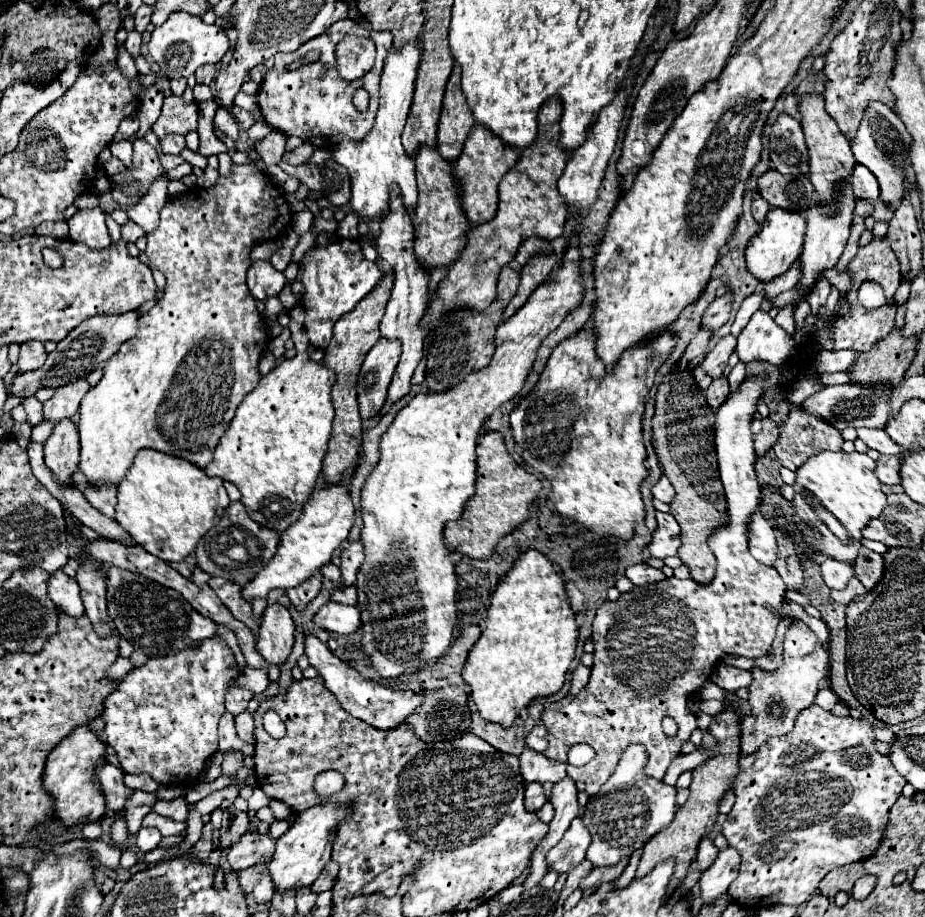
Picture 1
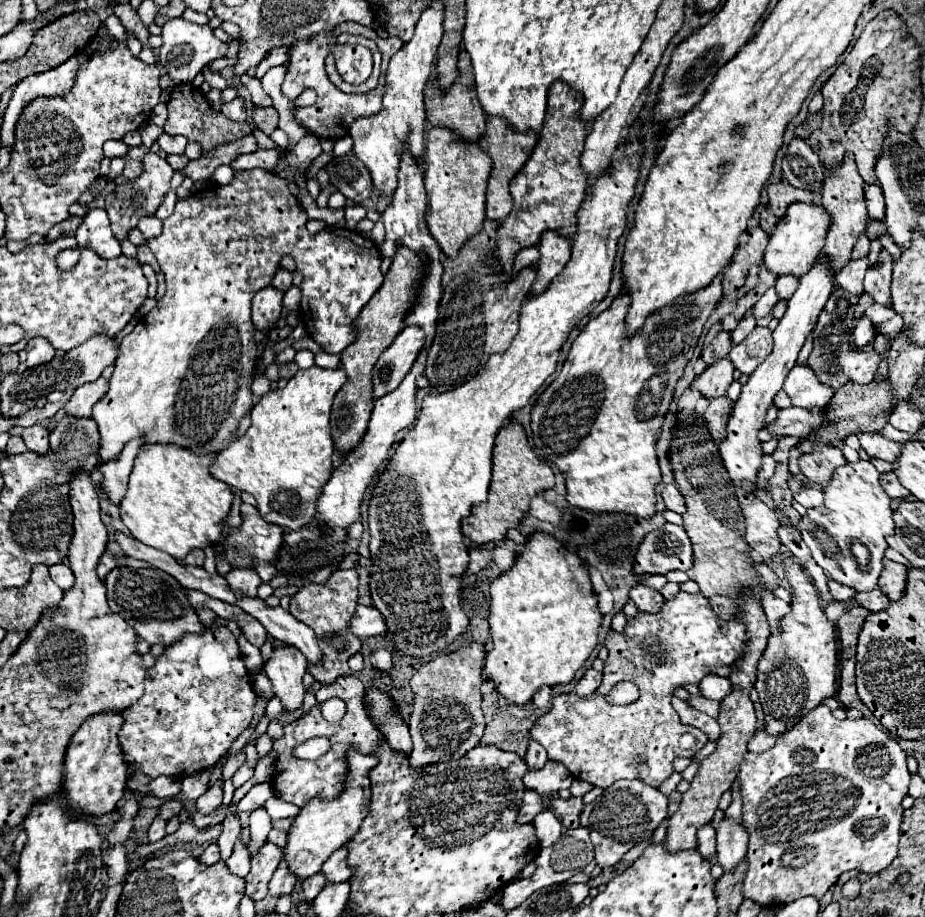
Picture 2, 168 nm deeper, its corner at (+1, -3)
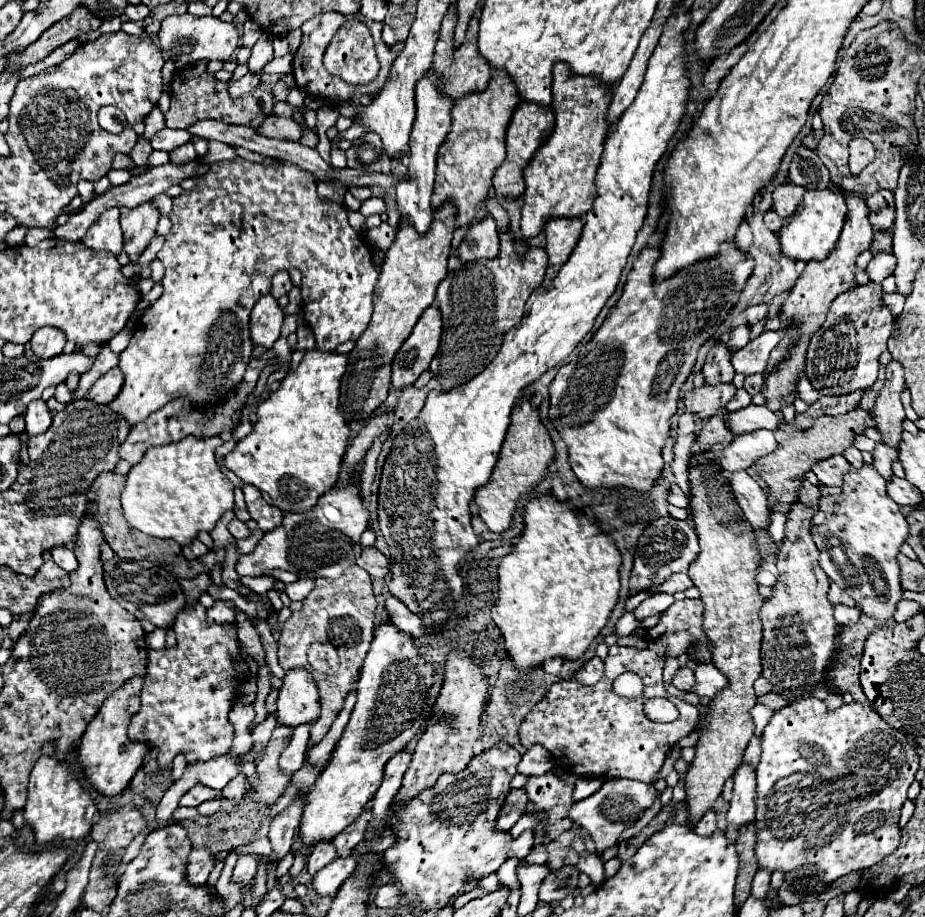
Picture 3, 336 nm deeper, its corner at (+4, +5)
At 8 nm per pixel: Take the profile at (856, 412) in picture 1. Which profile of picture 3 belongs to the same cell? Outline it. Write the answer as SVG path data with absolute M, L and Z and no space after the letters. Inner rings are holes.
M753 403L739 411L727 413L727 425L733 433L747 433L747 431L755 431L755 429L777 431L781 427L779 415L775 411L753 405Z

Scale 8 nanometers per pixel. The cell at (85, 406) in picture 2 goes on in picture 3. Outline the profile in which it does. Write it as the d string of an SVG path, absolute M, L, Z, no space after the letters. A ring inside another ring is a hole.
M113 367L113 369L109 369L105 375L101 375L97 379L97 383L89 389L87 399L105 405L107 401L111 401L119 393L121 385L123 385L123 373L121 373L119 367Z

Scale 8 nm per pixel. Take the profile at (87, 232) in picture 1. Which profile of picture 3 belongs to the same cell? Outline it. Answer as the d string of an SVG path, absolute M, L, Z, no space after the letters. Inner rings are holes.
M107 209L85 233L83 243L95 251L111 251L119 255L123 251L123 237L119 227L119 209Z

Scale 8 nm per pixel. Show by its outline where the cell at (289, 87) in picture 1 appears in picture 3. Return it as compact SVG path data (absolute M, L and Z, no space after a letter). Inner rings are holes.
M323 13L323 15L319 15L319 17L311 17L311 21L305 21L305 23L301 25L303 41L301 41L299 49L297 49L297 53L293 55L293 77L295 77L297 87L299 87L303 93L307 93L309 97L315 97L315 99L319 97L321 103L335 105L335 107L339 107L341 101L349 101L349 99L353 99L353 97L357 97L357 95L367 95L369 99L375 99L375 95L377 95L377 93L383 89L383 85L385 85L385 79L387 79L387 75L389 75L389 69L391 69L391 63L393 63L395 55L403 49L403 41L397 41L393 47L389 47L389 45L381 39L381 27L383 27L383 23L375 23L375 21L367 19L367 17L363 17L361 13L357 13L357 15L351 17L351 19L357 19L357 21L365 23L365 25L371 29L373 39L375 39L375 49L377 49L377 57L379 57L381 69L379 69L377 79L371 81L371 83L367 83L367 85L347 85L347 83L339 81L337 77L333 77L331 73L327 73L327 69L323 67L323 61L321 61L321 59L323 59L323 53L325 53L327 45L329 45L331 39L333 39L333 35L337 33L337 29L339 29L347 19L349 19L349 17L343 17L343 15L339 15L339 13Z

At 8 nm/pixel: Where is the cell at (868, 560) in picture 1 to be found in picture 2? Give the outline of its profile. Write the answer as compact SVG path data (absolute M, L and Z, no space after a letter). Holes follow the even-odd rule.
M884 561L884 571L880 577L880 591L886 593L892 601L898 601L904 591L906 591L906 579L908 579L908 567L894 563L894 561Z

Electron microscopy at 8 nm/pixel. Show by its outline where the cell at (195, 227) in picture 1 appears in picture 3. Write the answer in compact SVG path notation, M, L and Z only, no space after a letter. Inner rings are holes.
M235 159L235 161L221 161L221 163L213 163L211 171L203 175L203 179L197 183L197 187L193 187L191 191L183 191L179 197L173 199L173 209L169 213L169 219L173 223L169 235L165 237L165 245L163 249L157 253L157 257L163 261L165 265L165 277L163 277L163 295L143 313L143 317L137 323L137 329L131 337L129 347L119 355L119 369L123 371L123 389L119 391L119 395L115 397L115 401L111 401L111 409L115 409L115 413L119 413L119 417L123 417L123 421L131 421L131 425L143 421L145 417L151 415L151 411L161 409L167 401L171 399L189 399L191 405L199 411L207 409L213 401L213 391L215 389L223 389L225 387L225 395L235 391L241 385L241 379L245 375L247 363L249 359L221 359L221 355L243 355L247 353L253 343L251 343L251 335L249 335L249 313L255 305L255 301L263 295L269 293L271 289L271 277L277 271L287 271L291 267L297 267L303 273L303 309L304 319L311 325L313 335L317 339L317 349L319 351L335 351L337 345L345 343L345 341L355 341L369 325L371 321L371 313L373 313L373 303L371 303L371 295L373 295L373 287L379 279L379 271L375 269L373 261L371 261L371 249L367 243L363 243L363 239L351 229L351 225L347 223L347 211L337 205L337 203L323 203L317 197L315 191L315 177L311 173L305 173L303 169L299 169L293 163L281 163L281 165L259 165L259 163L251 163L245 159Z

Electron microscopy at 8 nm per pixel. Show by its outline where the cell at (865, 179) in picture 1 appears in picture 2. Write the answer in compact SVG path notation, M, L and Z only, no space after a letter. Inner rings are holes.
M878 185L866 187L866 205L868 205L872 219L884 221L884 197L882 197L882 189Z

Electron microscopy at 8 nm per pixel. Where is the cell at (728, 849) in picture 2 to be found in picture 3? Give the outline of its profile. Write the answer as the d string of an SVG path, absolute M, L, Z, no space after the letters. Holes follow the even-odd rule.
M741 765L733 775L733 799L727 811L727 823L737 829L745 823L751 823L755 817L755 771L749 765Z

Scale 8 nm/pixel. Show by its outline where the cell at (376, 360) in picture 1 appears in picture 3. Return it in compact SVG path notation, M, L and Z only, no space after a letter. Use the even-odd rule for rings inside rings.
M431 305L423 311L411 337L399 347L395 353L395 361L391 363L391 389L403 389L413 385L413 381L429 369L433 355L437 353L441 339L441 317L439 309Z

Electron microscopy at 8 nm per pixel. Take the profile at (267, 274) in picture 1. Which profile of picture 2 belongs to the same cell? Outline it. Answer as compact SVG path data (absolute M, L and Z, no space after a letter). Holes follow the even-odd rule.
M266 287L258 295L254 295L252 323L258 331L268 333L270 329L276 327L276 323L280 321L282 297L284 297L284 293L278 293L278 289L274 289L274 287Z

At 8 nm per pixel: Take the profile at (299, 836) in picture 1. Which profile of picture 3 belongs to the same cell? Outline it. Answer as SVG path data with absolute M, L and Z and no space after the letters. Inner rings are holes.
M383 623L375 629L375 637L371 641L371 649L363 661L363 667L359 671L359 681L357 681L357 703L351 713L351 719L331 755L329 765L321 771L317 777L313 789L305 795L305 805L303 805L303 817L299 823L299 839L307 849L313 849L315 845L323 841L331 841L337 833L341 833L363 809L367 803L373 799L375 789L379 789L383 781L383 767L385 763L401 751L413 735L425 727L427 717L429 717L429 707L425 705L425 693L433 683L433 667L427 665L419 655L415 645L411 643L411 635L399 631L391 623Z

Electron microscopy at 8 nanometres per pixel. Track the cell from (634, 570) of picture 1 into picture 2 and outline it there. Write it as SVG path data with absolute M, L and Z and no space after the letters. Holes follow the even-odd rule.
M636 585L630 591L630 599L638 607L638 611L644 611L644 613L660 613L660 609L664 605L662 593L654 591L654 589L646 587L646 585Z

